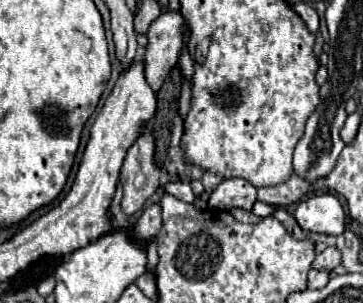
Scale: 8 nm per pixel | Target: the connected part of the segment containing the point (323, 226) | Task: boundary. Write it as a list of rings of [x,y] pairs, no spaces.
[[[317,194],[301,202],[295,210],[295,218],[305,232],[331,236],[345,232],[345,212],[341,202],[333,194]]]

